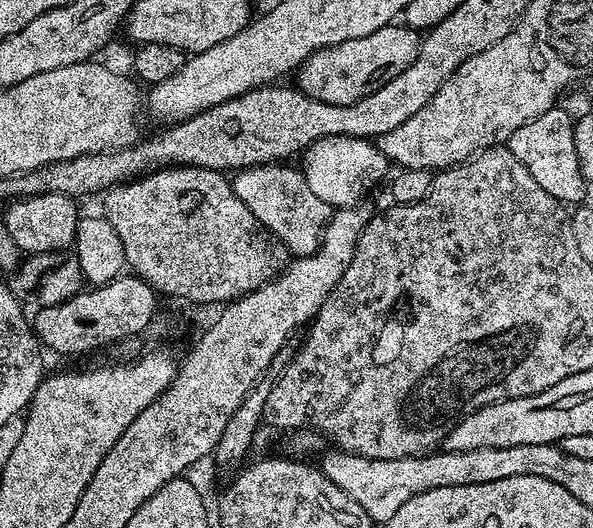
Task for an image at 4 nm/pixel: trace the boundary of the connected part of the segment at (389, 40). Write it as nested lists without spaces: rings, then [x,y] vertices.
[[[404,23],[385,25],[380,31],[372,31],[372,35],[364,35],[364,39],[348,39],[316,50],[298,66],[296,88],[312,99],[320,99],[320,103],[356,103],[356,99],[364,99],[364,95],[384,87],[388,79],[396,79],[416,59],[421,45],[419,30],[409,29]]]

